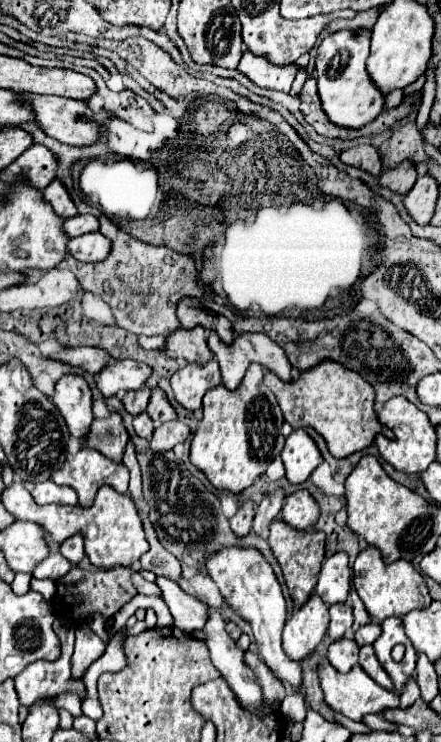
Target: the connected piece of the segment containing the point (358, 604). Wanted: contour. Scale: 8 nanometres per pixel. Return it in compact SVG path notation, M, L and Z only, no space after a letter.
M352 591L350 593L350 597L352 597L352 603L354 603L354 625L352 625L352 629L356 631L358 627L362 627L362 625L366 625L366 623L370 623L372 619L370 619L370 615L368 615L368 611L364 609L364 603L360 601L360 597Z

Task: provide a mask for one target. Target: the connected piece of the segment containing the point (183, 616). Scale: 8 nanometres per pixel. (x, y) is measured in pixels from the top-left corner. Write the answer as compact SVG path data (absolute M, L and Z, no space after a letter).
M158 577L156 583L162 589L162 597L164 597L166 605L170 607L170 613L174 617L174 627L190 633L190 631L202 629L206 625L206 621L210 617L208 605L186 595L178 583L174 583L166 577Z

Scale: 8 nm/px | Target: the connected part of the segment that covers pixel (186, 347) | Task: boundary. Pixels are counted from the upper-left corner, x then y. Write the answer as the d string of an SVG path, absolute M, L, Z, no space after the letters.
M202 327L194 329L178 329L166 339L164 355L172 359L186 359L188 363L206 365L212 359L212 351L208 349L208 333Z

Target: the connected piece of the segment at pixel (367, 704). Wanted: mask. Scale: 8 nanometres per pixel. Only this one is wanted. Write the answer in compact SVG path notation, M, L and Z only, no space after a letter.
M326 659L324 663L320 665L320 683L322 683L322 691L324 691L324 697L326 697L326 703L342 713L344 717L352 719L352 721L362 721L364 715L368 713L382 713L384 709L396 709L400 705L400 699L394 691L386 691L384 687L376 685L376 681L372 681L364 669L360 669L360 665L352 667L350 673L338 673Z

